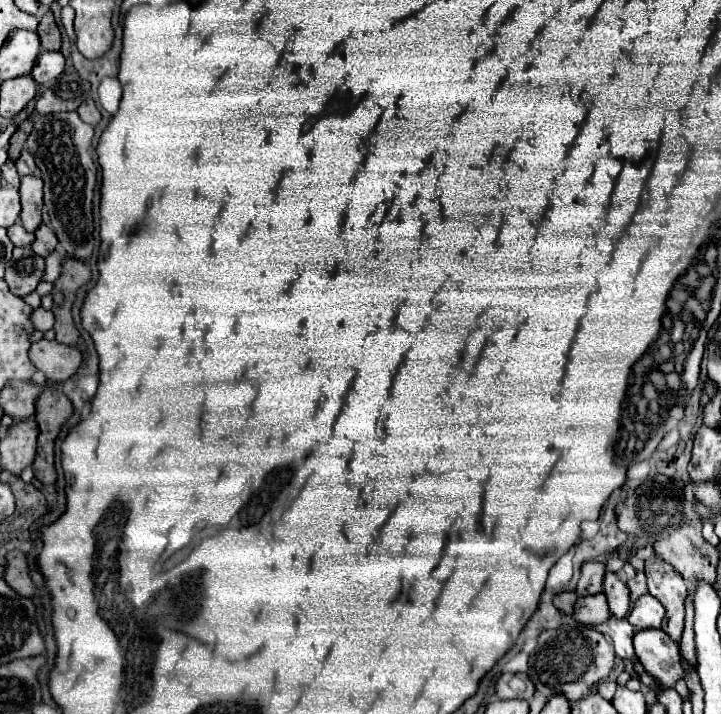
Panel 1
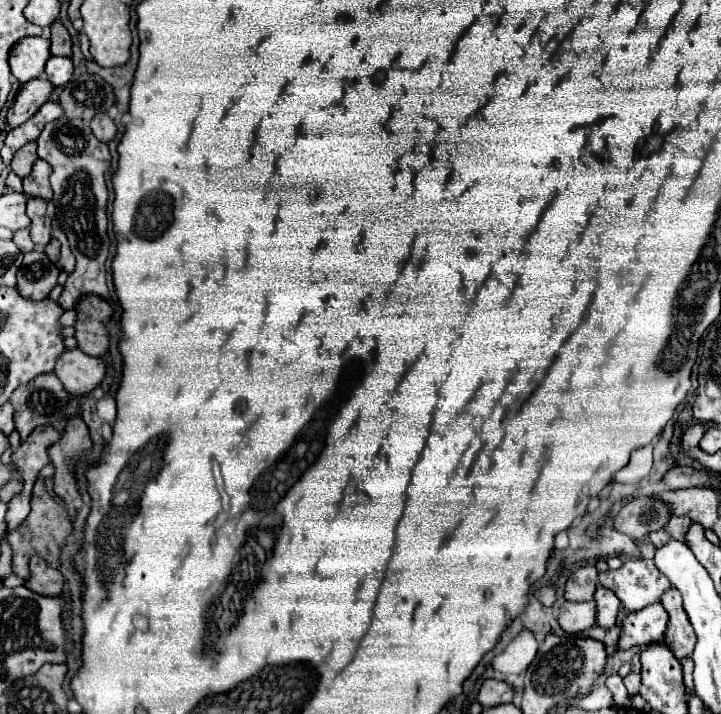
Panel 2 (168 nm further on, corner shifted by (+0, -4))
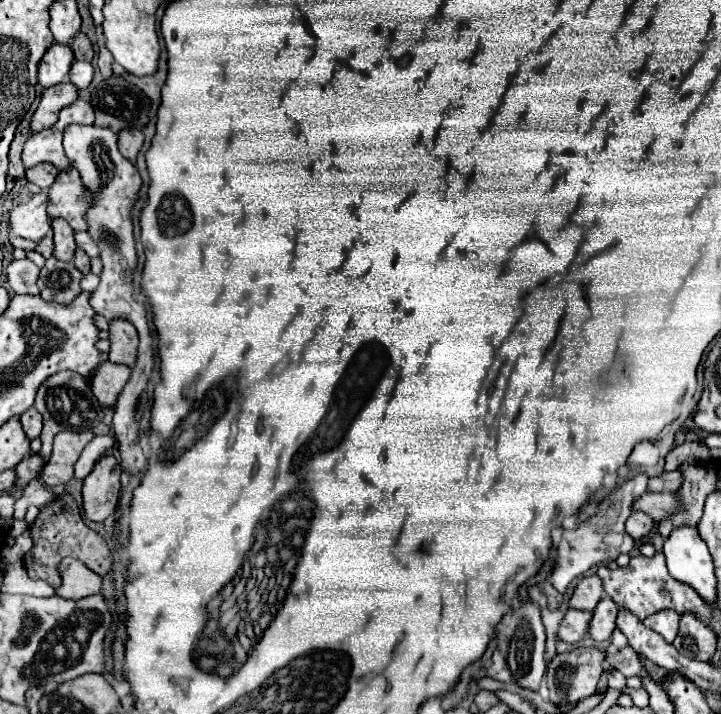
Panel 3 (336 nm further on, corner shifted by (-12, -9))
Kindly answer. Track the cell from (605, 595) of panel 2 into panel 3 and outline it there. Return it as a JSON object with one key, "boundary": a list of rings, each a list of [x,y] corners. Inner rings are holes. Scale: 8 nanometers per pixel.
{"boundary":[[[608,595],[602,597],[588,623],[588,637],[594,641],[608,641],[616,627],[616,615],[618,615],[618,605]]]}

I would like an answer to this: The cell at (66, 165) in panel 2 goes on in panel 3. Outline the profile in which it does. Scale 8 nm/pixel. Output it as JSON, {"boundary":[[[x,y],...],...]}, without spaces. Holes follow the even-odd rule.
{"boundary":[[[68,125],[64,131],[64,151],[68,159],[72,161],[72,167],[80,171],[80,177],[84,185],[96,193],[94,207],[88,211],[88,233],[94,237],[94,241],[100,247],[100,259],[104,263],[104,271],[100,275],[100,285],[94,289],[92,295],[92,307],[96,307],[96,313],[106,317],[108,321],[112,317],[120,317],[130,321],[140,335],[140,347],[138,347],[138,361],[132,371],[132,377],[124,391],[118,397],[112,427],[116,431],[116,441],[120,445],[120,435],[130,435],[128,425],[134,423],[136,405],[140,399],[140,393],[146,389],[150,381],[150,373],[154,369],[154,339],[152,331],[146,319],[146,307],[144,303],[138,303],[134,299],[134,271],[138,265],[136,255],[136,241],[134,241],[134,225],[132,225],[132,207],[138,201],[138,193],[142,187],[142,179],[138,169],[120,155],[116,133],[96,127],[96,125]]]}

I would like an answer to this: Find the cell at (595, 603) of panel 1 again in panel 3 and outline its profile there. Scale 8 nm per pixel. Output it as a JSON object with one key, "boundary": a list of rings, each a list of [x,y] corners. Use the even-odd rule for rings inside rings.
{"boundary":[[[568,609],[566,615],[564,615],[564,619],[560,621],[558,639],[564,641],[564,643],[576,643],[576,641],[580,641],[586,635],[588,619],[592,619],[592,613]]]}

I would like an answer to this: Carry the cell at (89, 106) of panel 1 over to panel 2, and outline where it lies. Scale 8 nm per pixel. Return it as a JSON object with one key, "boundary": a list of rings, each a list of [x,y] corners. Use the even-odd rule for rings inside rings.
{"boundary":[[[96,114],[96,118],[92,118],[92,122],[90,122],[90,128],[92,128],[94,136],[102,142],[110,142],[116,134],[116,126],[108,114]]]}

